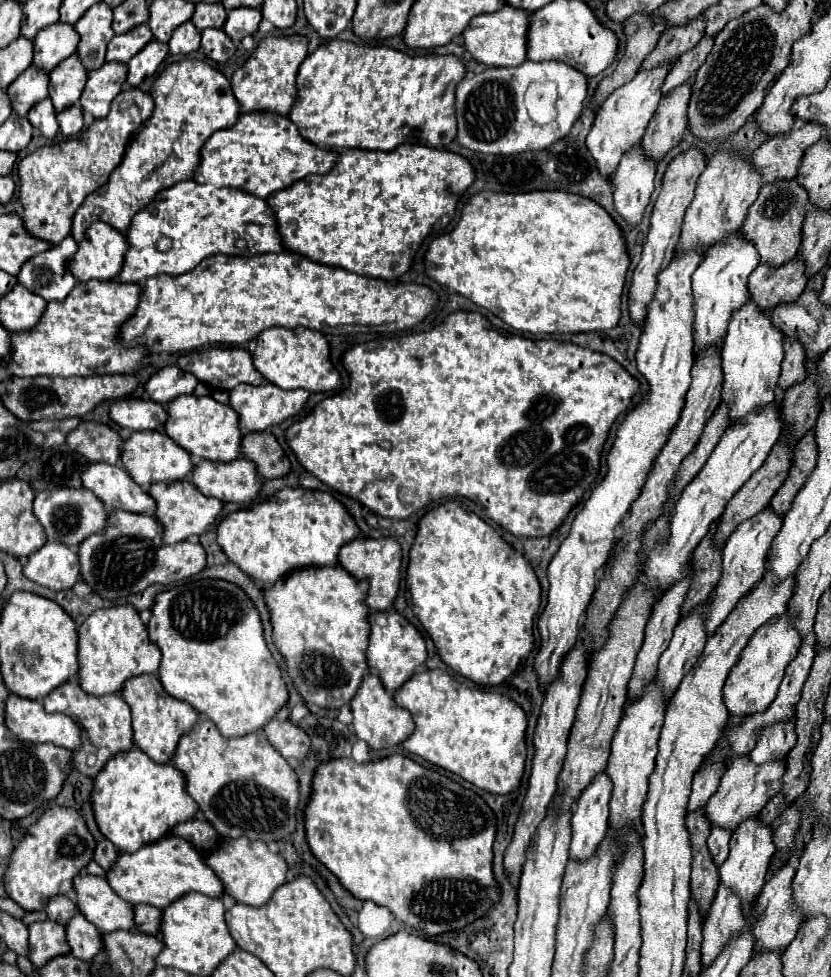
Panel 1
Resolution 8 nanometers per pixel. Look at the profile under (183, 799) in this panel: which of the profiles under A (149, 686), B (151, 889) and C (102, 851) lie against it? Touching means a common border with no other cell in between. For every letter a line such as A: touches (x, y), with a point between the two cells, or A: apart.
A: touches (150, 757)
B: touches (145, 845)
C: touches (113, 844)

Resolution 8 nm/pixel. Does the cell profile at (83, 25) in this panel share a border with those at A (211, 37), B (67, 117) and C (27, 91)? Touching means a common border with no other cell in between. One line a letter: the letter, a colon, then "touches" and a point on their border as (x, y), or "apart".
A: apart
B: apart
C: apart

